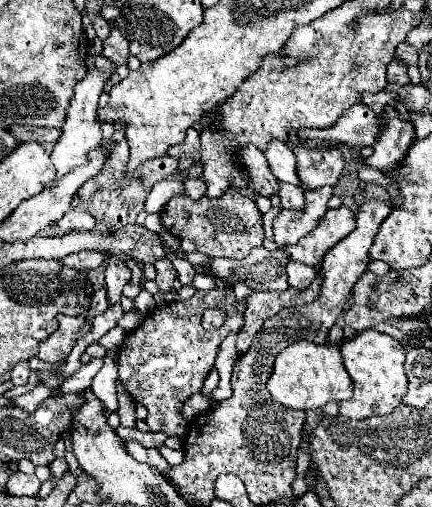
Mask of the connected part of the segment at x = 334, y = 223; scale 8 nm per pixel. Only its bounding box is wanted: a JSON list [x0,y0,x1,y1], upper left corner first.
[284,205,356,267]

